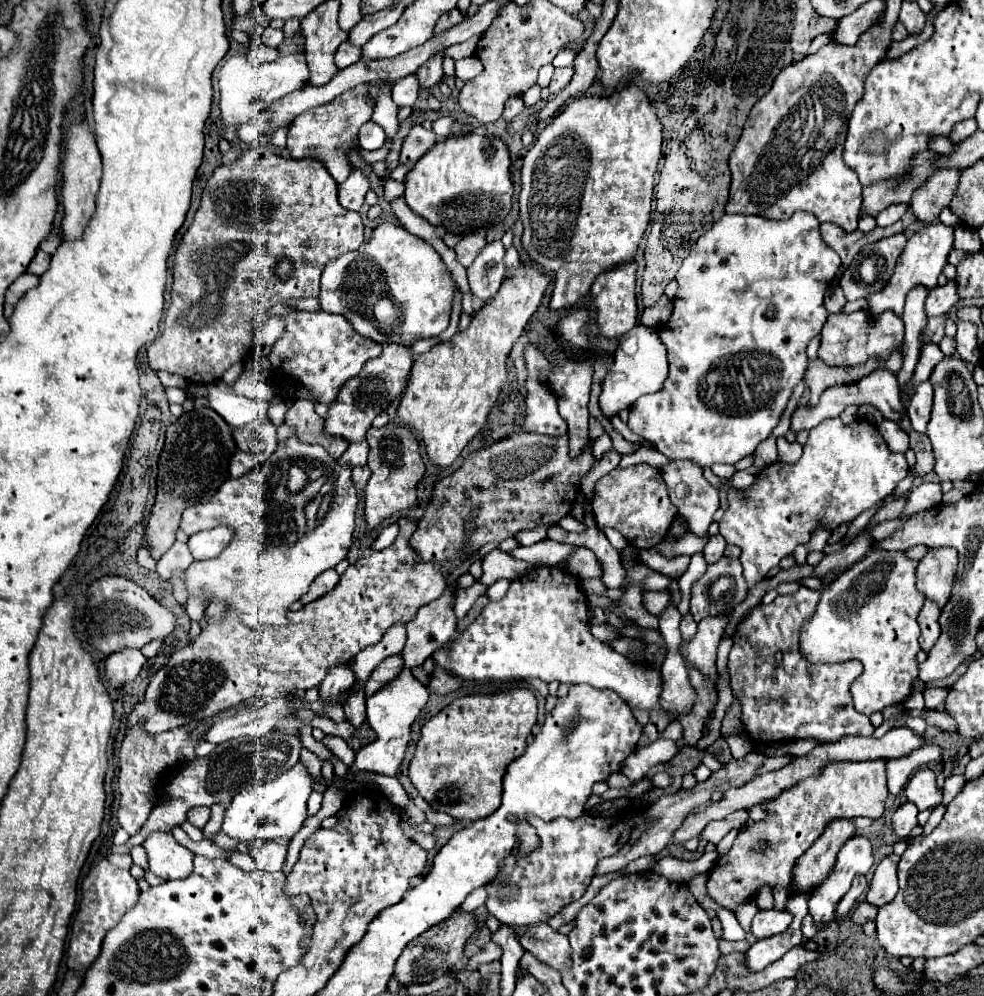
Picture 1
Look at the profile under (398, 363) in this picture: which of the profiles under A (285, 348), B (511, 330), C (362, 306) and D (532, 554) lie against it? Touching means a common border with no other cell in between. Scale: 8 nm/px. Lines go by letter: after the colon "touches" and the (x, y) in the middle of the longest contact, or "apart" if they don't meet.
A: touches (355, 375)
B: touches (409, 379)
C: touches (397, 343)
D: apart

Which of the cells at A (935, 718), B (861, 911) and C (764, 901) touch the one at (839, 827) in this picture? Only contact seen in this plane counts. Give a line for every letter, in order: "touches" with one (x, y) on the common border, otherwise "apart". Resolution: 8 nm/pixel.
A: apart
B: apart
C: apart

